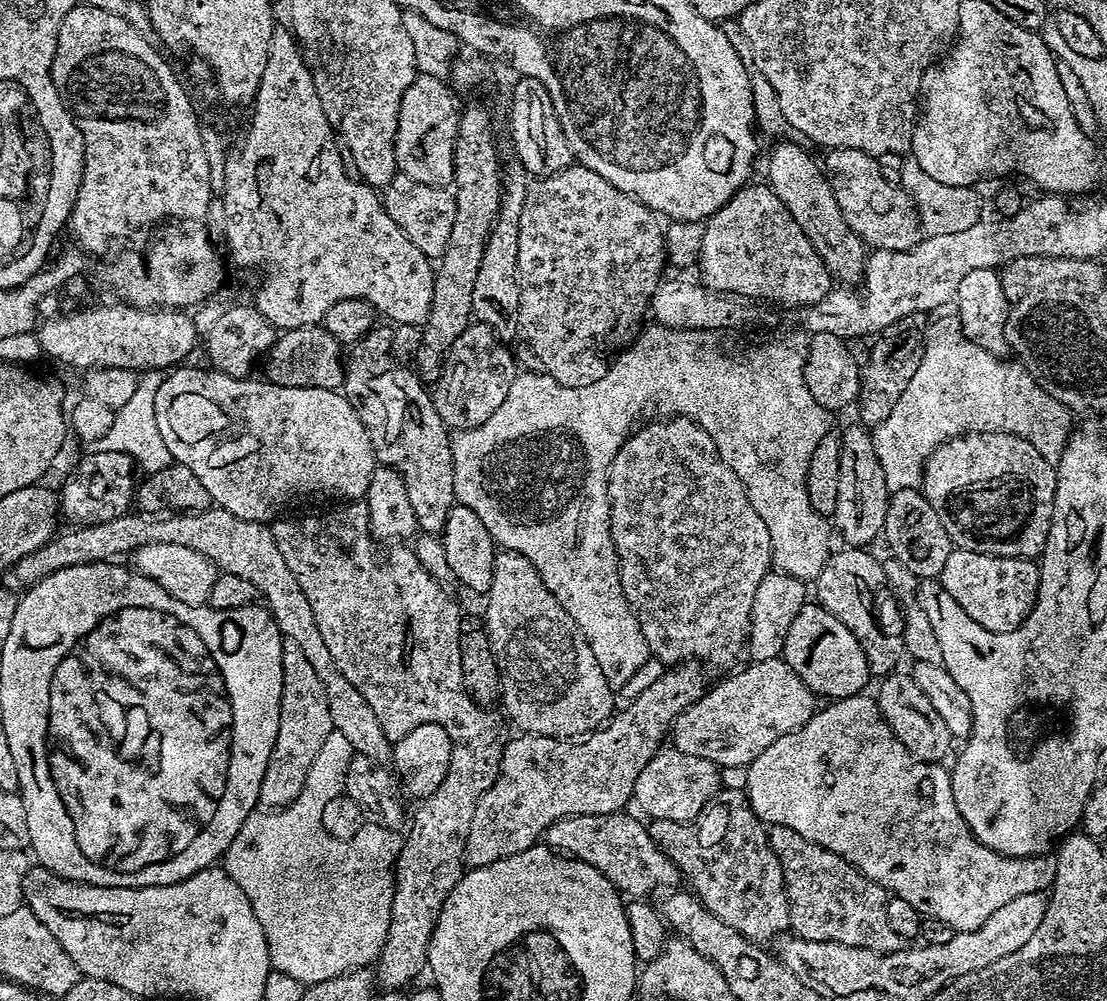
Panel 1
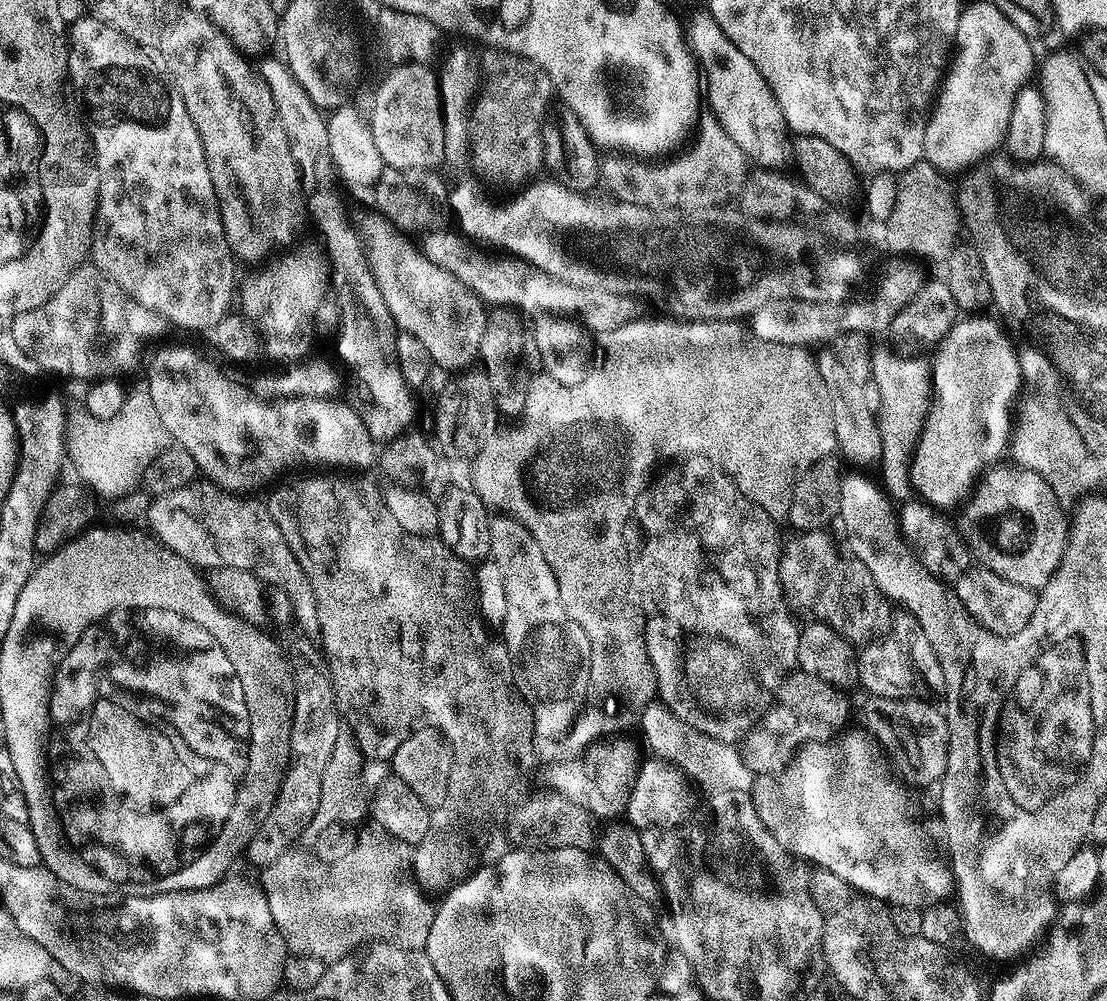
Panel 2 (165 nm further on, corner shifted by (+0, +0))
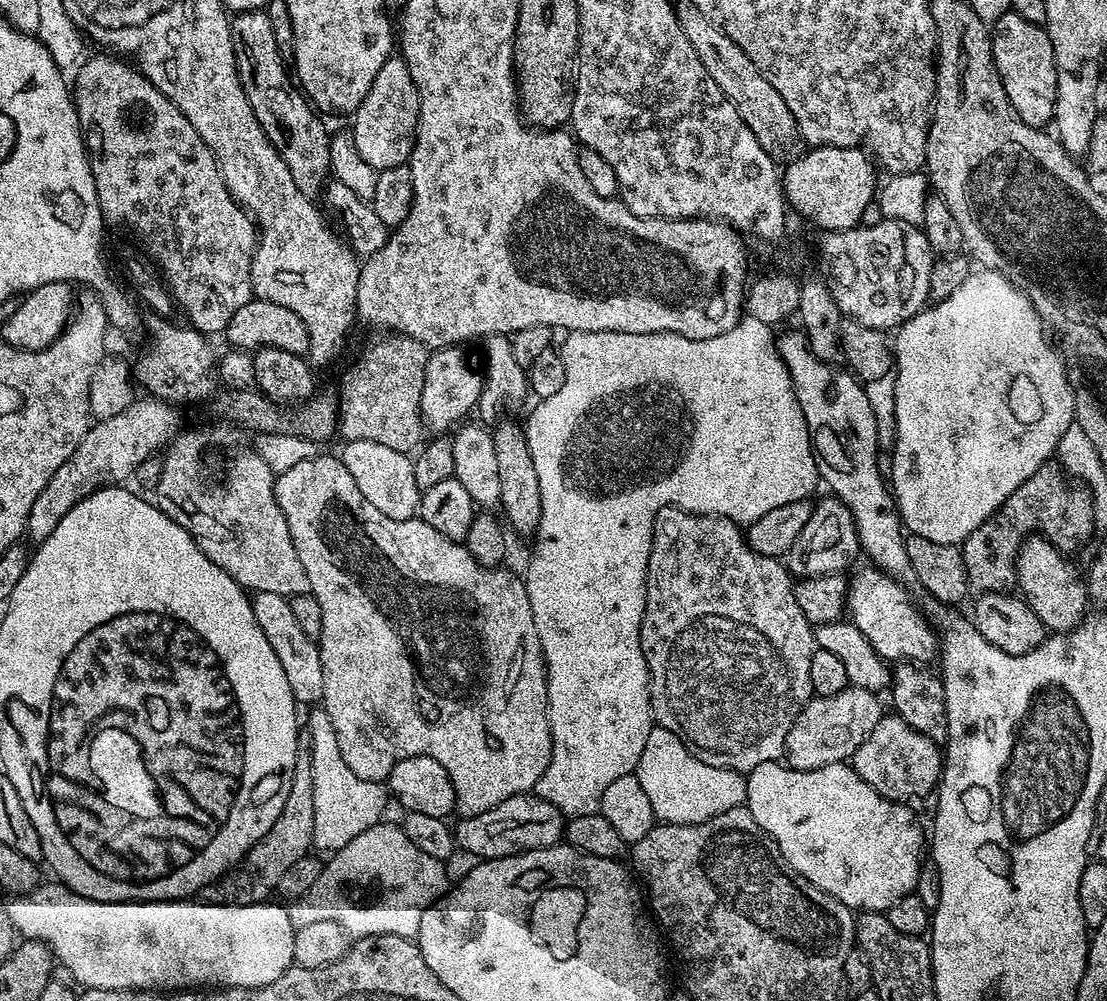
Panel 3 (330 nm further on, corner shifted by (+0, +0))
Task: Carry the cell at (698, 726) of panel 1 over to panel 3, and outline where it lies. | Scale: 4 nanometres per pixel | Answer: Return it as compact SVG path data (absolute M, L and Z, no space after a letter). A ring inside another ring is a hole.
M855 686L846 687L833 696L813 695L798 714L794 726L790 726L790 734L784 743L787 767L805 772L851 761L858 746L870 738L870 730L878 726L882 715L880 699L877 693Z

